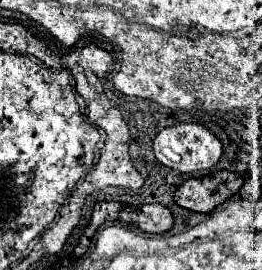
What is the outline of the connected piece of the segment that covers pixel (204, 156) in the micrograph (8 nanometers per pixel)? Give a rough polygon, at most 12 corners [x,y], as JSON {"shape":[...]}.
{"shape":[[200,123],[154,137],[156,159],[180,173],[212,169],[222,143]]}

